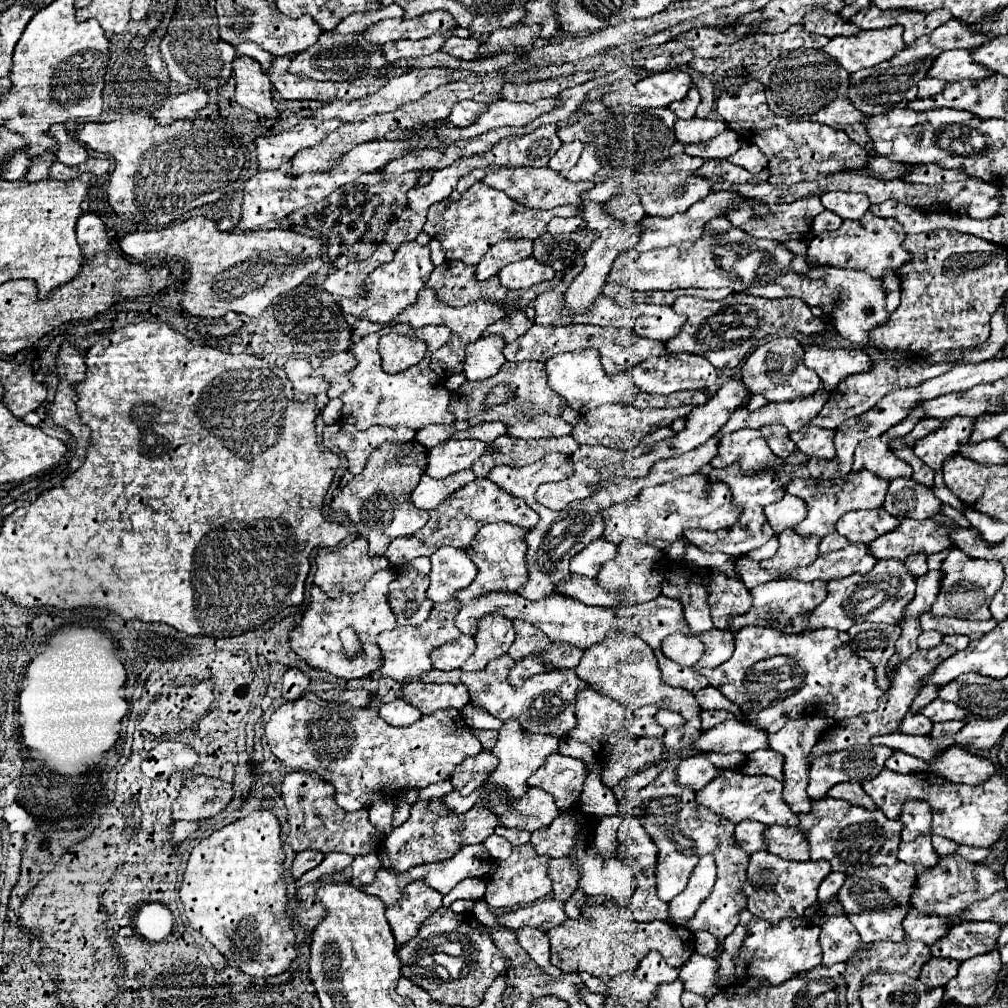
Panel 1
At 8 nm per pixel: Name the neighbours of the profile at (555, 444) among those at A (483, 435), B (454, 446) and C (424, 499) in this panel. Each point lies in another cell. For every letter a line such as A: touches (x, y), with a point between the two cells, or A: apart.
A: touches (496, 438)
B: touches (479, 456)
C: touches (474, 472)

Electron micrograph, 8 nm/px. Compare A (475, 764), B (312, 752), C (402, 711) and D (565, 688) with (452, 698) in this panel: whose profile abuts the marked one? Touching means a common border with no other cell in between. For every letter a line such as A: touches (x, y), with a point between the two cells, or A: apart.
A: apart
B: touches (442, 709)
C: touches (412, 704)
D: touches (467, 689)

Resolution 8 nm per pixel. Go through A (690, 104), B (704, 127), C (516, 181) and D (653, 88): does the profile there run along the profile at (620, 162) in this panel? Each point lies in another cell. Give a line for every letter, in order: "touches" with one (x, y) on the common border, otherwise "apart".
A: touches (673, 112)
B: touches (674, 131)
C: touches (579, 180)
D: touches (655, 107)

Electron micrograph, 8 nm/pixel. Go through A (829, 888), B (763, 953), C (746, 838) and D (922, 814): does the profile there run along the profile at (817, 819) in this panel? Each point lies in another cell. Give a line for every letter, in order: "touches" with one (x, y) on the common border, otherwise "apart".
A: touches (840, 872)
B: apart
C: apart
D: touches (902, 829)

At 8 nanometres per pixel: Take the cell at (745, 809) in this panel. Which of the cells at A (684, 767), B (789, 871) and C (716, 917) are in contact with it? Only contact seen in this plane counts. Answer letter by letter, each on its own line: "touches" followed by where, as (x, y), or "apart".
A: touches (710, 781)
B: apart
C: touches (712, 810)

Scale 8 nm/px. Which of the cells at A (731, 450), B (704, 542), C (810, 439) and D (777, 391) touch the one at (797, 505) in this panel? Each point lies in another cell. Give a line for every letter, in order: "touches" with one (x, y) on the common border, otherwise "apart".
A: apart
B: touches (766, 515)
C: apart
D: apart

